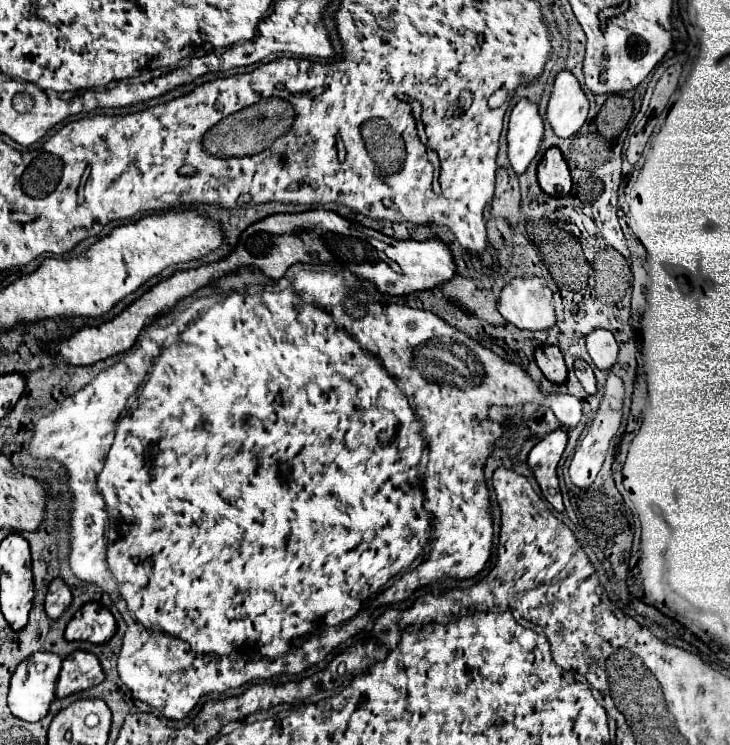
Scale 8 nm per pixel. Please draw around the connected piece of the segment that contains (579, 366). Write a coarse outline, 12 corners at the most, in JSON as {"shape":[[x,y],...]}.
{"shape":[[575,361],[575,375],[587,393],[597,393],[593,369]]}

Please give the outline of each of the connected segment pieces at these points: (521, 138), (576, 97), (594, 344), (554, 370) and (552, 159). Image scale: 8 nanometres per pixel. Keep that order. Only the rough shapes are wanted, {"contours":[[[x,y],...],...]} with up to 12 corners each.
{"contours":[[[521,99],[509,119],[509,161],[525,173],[543,139],[539,105]],[[557,73],[547,121],[557,137],[575,135],[589,101],[577,77]],[[595,329],[585,337],[595,367],[617,363],[611,331]],[[537,347],[535,361],[551,383],[567,381],[559,347]],[[557,147],[537,167],[539,185],[549,195],[567,195],[569,167]]]}

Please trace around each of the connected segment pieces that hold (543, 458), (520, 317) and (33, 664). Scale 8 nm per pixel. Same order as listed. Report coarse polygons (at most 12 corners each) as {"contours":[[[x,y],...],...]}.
{"contours":[[[567,431],[547,433],[527,457],[545,499],[563,511],[557,463]],[[541,277],[511,279],[499,313],[519,329],[555,325]],[[39,651],[11,677],[9,709],[35,723],[49,713],[61,657]]]}

